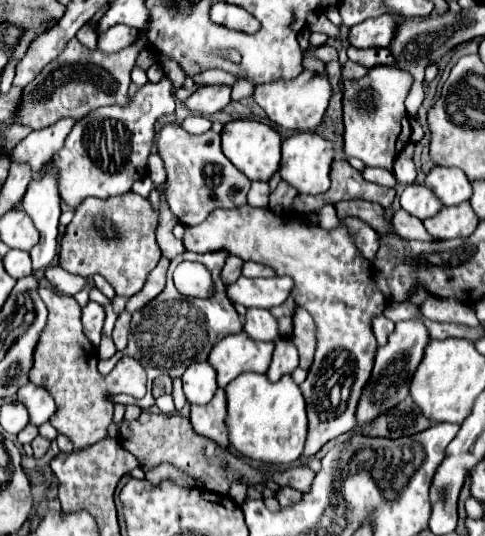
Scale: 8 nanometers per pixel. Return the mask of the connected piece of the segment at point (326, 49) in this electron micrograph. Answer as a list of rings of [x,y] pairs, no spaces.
[[[320,46],[320,48],[311,49],[303,52],[303,56],[318,56],[318,59],[322,60],[324,64],[328,64],[328,62],[332,62],[332,60],[336,60],[338,58],[338,52],[336,52],[336,48],[332,48],[332,46]]]

